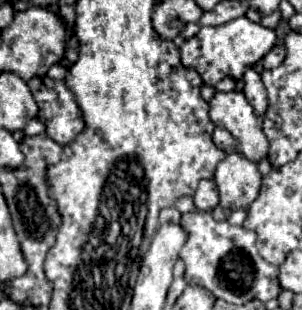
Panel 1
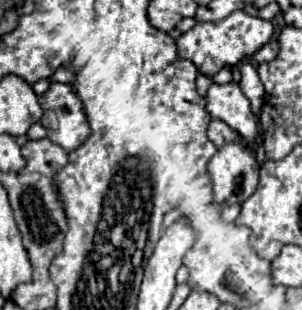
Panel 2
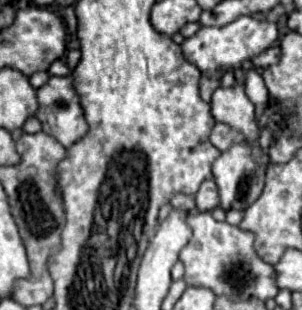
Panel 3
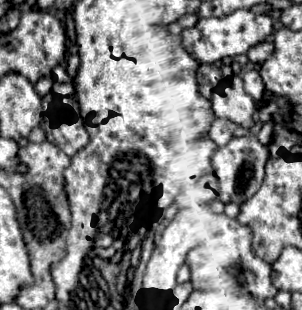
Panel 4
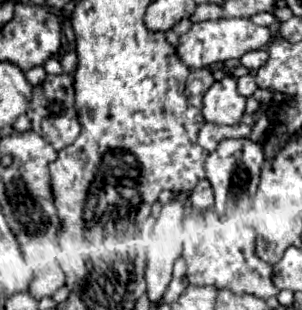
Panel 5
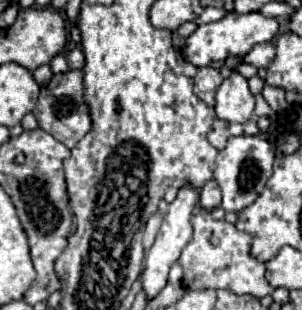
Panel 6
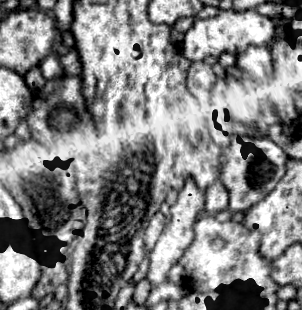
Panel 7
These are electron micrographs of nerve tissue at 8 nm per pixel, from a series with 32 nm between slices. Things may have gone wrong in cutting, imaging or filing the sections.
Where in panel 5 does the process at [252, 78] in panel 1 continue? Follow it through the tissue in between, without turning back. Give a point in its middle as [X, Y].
[247, 86]

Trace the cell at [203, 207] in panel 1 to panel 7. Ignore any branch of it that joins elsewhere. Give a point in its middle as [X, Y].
[216, 202]

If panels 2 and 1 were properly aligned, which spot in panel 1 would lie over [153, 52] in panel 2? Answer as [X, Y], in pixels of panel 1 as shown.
[157, 57]

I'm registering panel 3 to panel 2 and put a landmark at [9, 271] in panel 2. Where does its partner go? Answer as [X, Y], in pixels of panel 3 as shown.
[5, 266]

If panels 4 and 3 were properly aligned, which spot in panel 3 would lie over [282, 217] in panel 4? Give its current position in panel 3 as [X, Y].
[284, 221]

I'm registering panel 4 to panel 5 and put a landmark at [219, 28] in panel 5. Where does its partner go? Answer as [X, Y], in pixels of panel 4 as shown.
[224, 21]

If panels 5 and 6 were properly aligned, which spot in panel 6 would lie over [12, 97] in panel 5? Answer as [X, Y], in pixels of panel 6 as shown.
[18, 98]

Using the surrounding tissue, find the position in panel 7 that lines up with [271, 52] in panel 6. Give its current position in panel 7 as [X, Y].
[268, 60]

